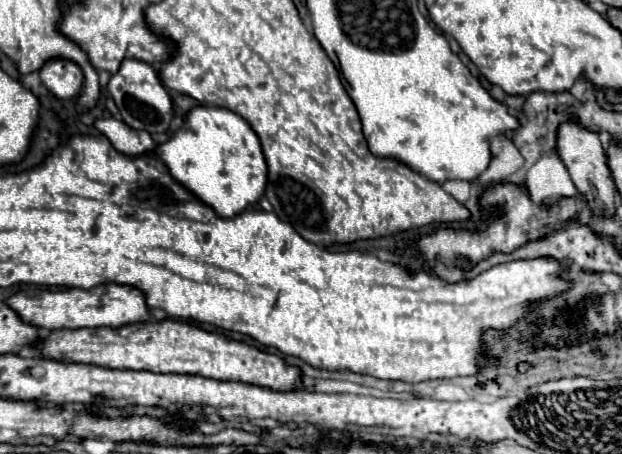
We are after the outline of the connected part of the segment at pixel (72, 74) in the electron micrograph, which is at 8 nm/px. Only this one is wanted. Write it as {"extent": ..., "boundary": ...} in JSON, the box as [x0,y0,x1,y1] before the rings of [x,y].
{"extent":[40,58,84,100],"boundary":[[[52,58],[40,68],[40,78],[44,86],[60,100],[77,96],[84,82],[84,74],[80,66],[66,58]]]}

